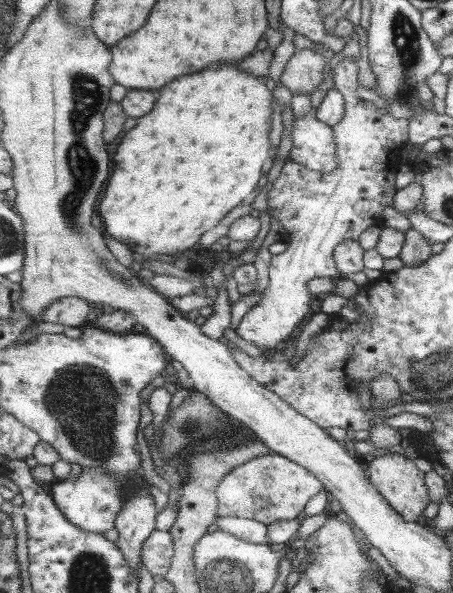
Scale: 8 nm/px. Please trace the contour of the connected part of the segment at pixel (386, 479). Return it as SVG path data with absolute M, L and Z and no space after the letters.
M387 453L383 456L368 459L366 461L366 470L369 474L370 482L407 521L419 521L419 517L431 505L432 497L426 482L426 473L419 471L412 459L403 454Z

